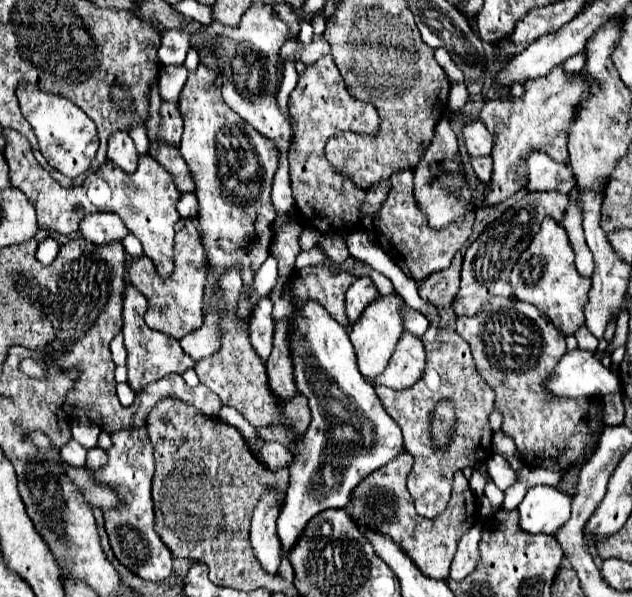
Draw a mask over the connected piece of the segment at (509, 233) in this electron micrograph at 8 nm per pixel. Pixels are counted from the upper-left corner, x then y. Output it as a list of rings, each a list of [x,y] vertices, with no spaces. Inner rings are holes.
[[[555,191],[535,192],[528,194],[533,204],[524,208],[510,206],[500,218],[496,218],[488,228],[468,246],[462,264],[462,282],[460,292],[454,300],[454,314],[456,316],[476,316],[492,296],[506,294],[508,298],[514,296],[514,288],[510,284],[510,272],[516,266],[520,254],[528,248],[532,236],[540,230],[540,222],[546,216],[552,216],[559,224],[569,203],[569,196]]]

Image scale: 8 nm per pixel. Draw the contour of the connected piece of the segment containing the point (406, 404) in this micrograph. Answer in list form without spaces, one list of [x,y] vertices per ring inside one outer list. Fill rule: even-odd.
[[[428,328],[428,332],[422,336],[422,342],[426,344],[426,368],[422,378],[402,392],[376,386],[376,394],[386,412],[398,422],[404,434],[404,450],[414,456],[414,466],[408,474],[408,490],[414,498],[416,510],[420,516],[434,518],[446,508],[450,500],[454,472],[462,470],[468,462],[474,466],[478,462],[486,462],[492,456],[492,430],[488,426],[488,416],[494,410],[494,392],[482,380],[482,376],[478,376],[474,358],[470,356],[470,346],[454,330]],[[440,400],[448,400],[456,414],[452,442],[446,444],[446,448],[438,448],[430,434],[432,414]]]

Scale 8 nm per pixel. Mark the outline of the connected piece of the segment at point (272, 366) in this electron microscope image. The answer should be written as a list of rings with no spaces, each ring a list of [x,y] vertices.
[[[278,322],[274,326],[274,350],[266,362],[270,386],[280,396],[280,400],[292,400],[298,392],[292,376],[292,360],[288,350],[288,326],[286,322]]]

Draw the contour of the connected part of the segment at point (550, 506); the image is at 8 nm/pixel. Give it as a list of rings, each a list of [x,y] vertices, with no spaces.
[[[534,486],[520,502],[522,530],[556,534],[570,520],[570,496],[554,486]]]

